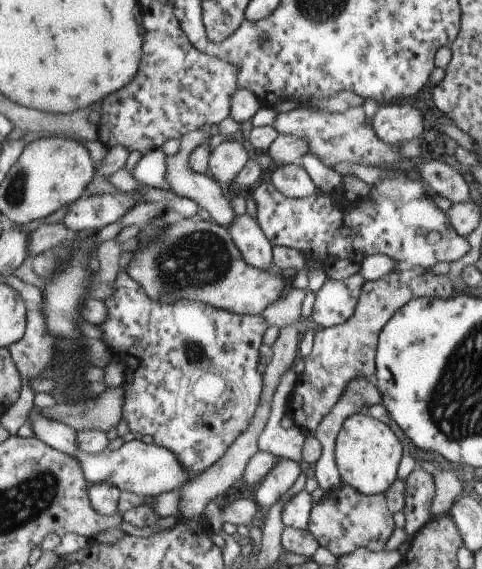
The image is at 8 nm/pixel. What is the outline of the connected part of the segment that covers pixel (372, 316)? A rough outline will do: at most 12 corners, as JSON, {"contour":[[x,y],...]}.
{"contour":[[401,268],[364,281],[342,324],[314,332],[286,414],[304,436],[355,377],[373,379],[383,325],[447,275]]}

